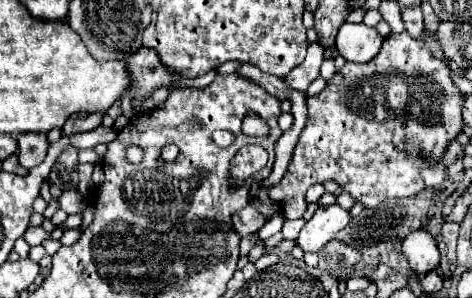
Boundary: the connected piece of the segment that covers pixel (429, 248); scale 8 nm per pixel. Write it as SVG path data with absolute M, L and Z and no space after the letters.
M425 230L411 232L403 240L403 252L409 258L409 266L417 276L439 268L439 250L433 236Z

